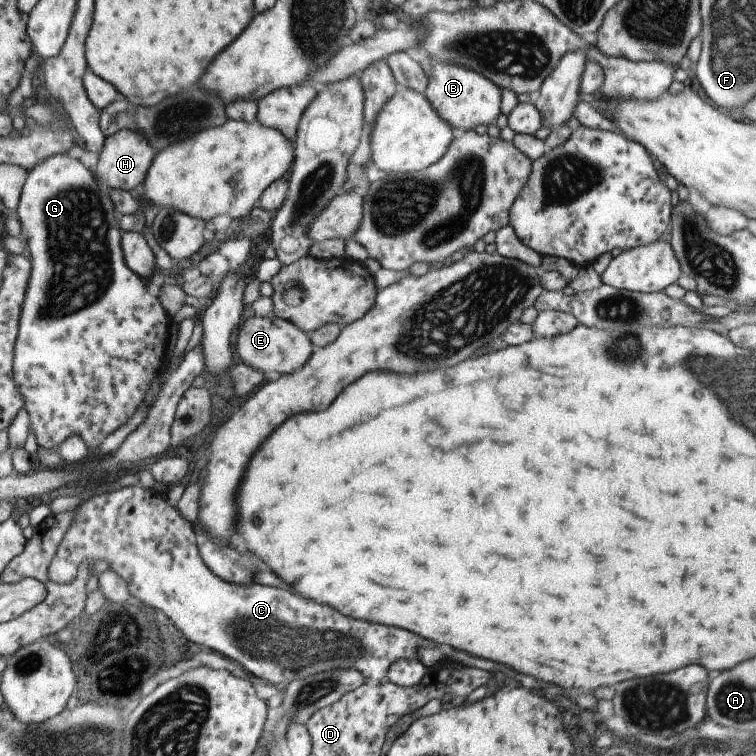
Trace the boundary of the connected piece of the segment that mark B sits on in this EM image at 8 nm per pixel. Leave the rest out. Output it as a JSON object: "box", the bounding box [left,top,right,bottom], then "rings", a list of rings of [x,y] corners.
{"box":[419,54,500,133],"rings":[[[422,54],[419,64],[427,76],[428,85],[422,95],[427,99],[431,108],[458,133],[462,131],[473,131],[475,126],[488,126],[494,124],[500,113],[500,88],[492,82],[484,79],[476,72],[468,71],[463,67],[455,67],[452,64],[429,59]]]}

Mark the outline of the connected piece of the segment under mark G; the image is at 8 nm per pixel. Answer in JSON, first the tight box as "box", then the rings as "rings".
{"box":[12,153,172,450],"rings":[[[66,153],[54,154],[40,160],[26,171],[20,197],[16,206],[15,217],[20,222],[20,234],[31,263],[22,309],[18,320],[18,331],[14,342],[12,371],[18,391],[23,397],[25,410],[28,412],[29,426],[35,432],[36,444],[40,448],[57,450],[58,446],[71,434],[79,434],[86,448],[97,448],[108,434],[119,428],[126,418],[140,405],[152,378],[164,369],[167,328],[172,319],[163,310],[159,299],[147,293],[146,282],[131,272],[120,249],[120,234],[117,216],[109,199],[108,191],[93,178],[92,172],[85,168],[77,158]]]}

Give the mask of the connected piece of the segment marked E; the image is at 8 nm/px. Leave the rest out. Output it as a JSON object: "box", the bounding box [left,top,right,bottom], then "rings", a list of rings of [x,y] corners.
{"box":[232,316,312,374],"rings":[[[249,316],[238,329],[232,350],[237,361],[247,365],[261,374],[277,372],[277,374],[292,373],[299,370],[312,351],[308,334],[300,331],[288,320],[273,316]]]}

